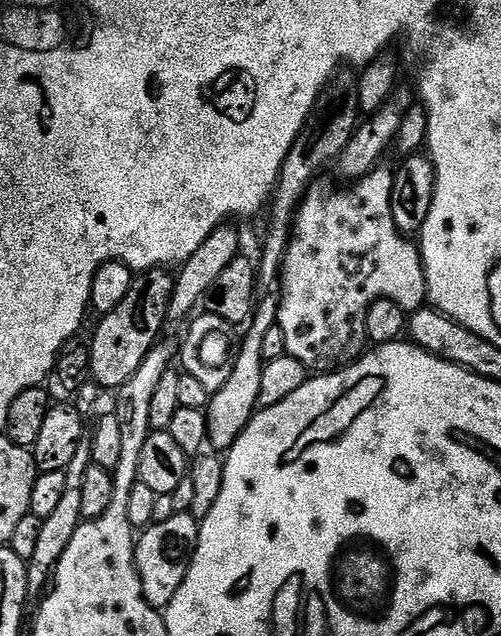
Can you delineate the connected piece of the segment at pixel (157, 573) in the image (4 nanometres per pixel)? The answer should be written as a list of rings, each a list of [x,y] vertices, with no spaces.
[[[177,512],[166,522],[152,524],[139,533],[136,542],[136,569],[144,597],[150,606],[163,610],[174,598],[174,594],[178,594],[178,586],[182,586],[192,555],[198,546],[199,533],[200,521],[190,512]]]

